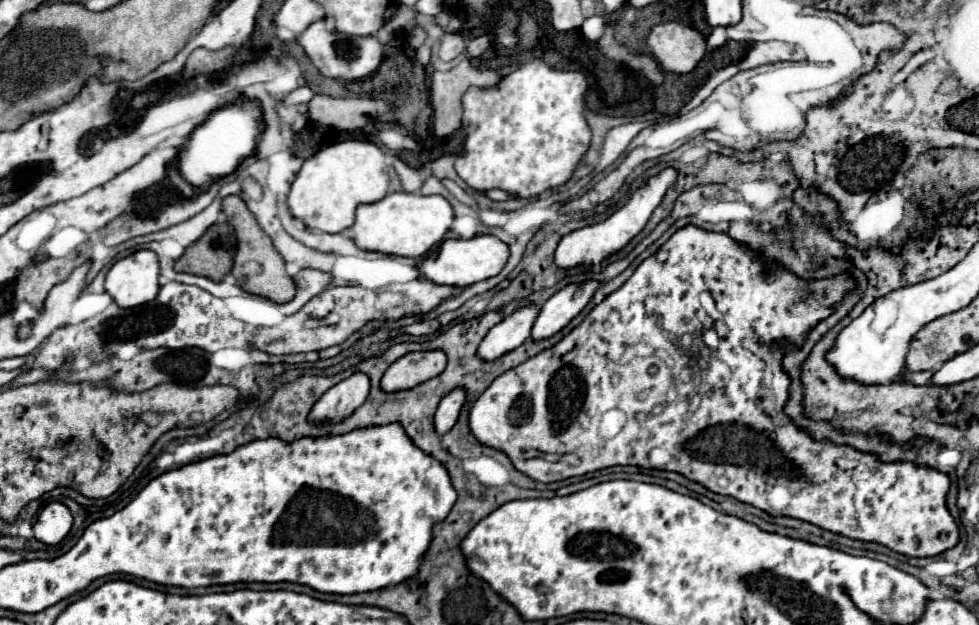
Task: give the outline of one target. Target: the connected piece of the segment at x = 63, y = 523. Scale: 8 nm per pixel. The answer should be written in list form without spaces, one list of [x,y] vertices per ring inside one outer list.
[[[50,503],[34,523],[34,537],[46,545],[58,545],[72,529],[72,515],[62,503]]]

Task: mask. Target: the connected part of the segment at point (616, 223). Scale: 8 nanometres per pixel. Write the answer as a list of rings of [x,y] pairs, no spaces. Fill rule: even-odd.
[[[672,167],[664,169],[660,175],[650,177],[642,189],[634,191],[630,201],[624,207],[620,207],[616,213],[612,213],[606,221],[596,223],[592,227],[572,231],[566,237],[562,237],[562,241],[558,243],[556,255],[554,255],[556,267],[558,269],[572,269],[572,267],[580,267],[580,265],[600,265],[606,257],[610,257],[612,253],[618,253],[624,245],[628,245],[644,229],[646,221],[650,219],[652,211],[660,205],[666,189],[674,183],[674,179],[676,179],[676,171]]]

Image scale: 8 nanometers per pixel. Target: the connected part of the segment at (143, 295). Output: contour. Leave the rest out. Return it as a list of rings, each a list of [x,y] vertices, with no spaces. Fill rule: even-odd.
[[[148,249],[136,251],[114,263],[106,275],[106,291],[120,307],[138,307],[158,295],[158,275],[158,255]]]

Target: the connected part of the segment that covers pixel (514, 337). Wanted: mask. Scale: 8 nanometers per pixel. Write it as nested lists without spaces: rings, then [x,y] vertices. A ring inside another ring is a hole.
[[[528,305],[506,317],[502,323],[490,329],[490,333],[482,339],[482,345],[478,347],[478,357],[494,361],[494,357],[502,357],[502,353],[508,353],[510,349],[522,345],[530,337],[530,329],[536,315],[538,309],[534,305]]]

